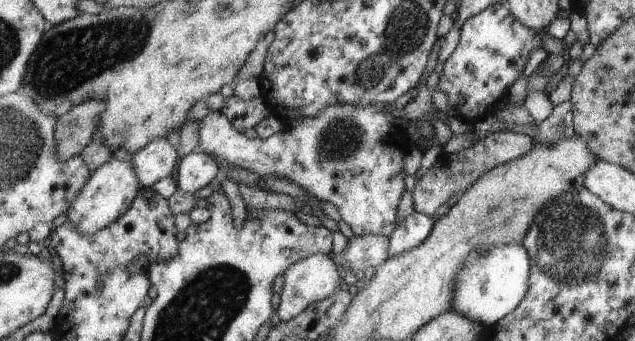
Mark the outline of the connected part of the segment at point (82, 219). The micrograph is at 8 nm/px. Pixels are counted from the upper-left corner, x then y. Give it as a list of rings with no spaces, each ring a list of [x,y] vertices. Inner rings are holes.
[[[111,158],[103,167],[92,172],[92,177],[84,185],[76,199],[69,205],[67,221],[81,233],[81,235],[95,235],[97,231],[113,225],[123,213],[132,207],[133,200],[140,193],[141,185],[137,179],[137,172],[131,161]]]

